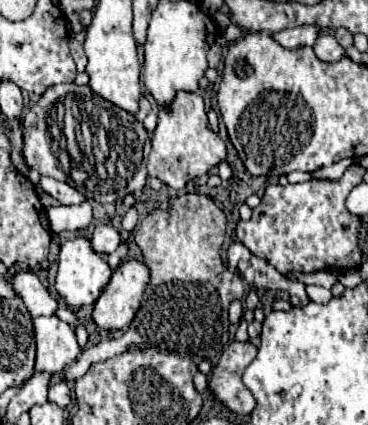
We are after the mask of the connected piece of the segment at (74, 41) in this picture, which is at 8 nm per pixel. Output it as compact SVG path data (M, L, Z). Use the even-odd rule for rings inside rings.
M82 29L82 31L76 33L76 35L72 35L72 39L70 39L70 53L72 53L72 57L74 57L80 73L82 73L84 67L86 67L86 55L84 55L84 49L82 49L84 39L86 39L86 29Z

